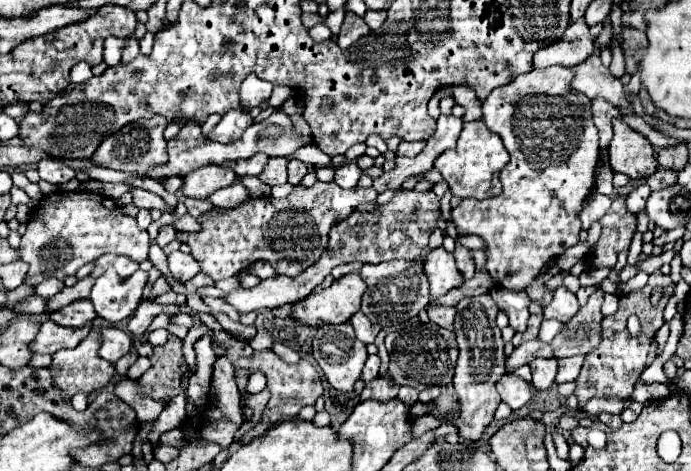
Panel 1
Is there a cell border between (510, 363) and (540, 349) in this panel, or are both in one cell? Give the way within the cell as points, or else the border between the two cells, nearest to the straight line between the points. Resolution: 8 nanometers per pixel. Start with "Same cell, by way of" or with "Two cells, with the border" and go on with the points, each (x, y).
Same cell, by way of (525, 354)

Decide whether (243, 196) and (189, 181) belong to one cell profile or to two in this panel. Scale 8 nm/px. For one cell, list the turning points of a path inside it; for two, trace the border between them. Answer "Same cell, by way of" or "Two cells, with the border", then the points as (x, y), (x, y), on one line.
Two cells, with the border (208, 200), (208, 198), (213, 193), (215, 193), (215, 191), (224, 189), (225, 187), (232, 185), (237, 179)

